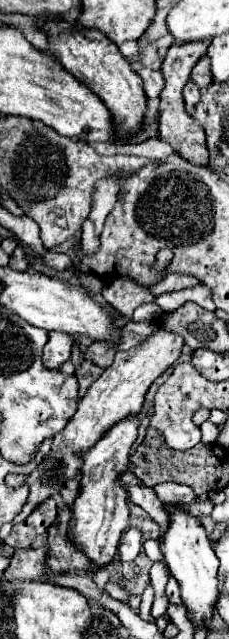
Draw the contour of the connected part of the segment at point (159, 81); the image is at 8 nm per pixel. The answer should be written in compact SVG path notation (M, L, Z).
M141 68L137 74L143 78L145 94L149 98L157 98L161 94L161 90L163 90L163 84L165 84L161 72L155 72L155 70L149 70L149 68Z

